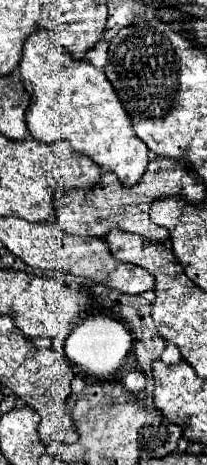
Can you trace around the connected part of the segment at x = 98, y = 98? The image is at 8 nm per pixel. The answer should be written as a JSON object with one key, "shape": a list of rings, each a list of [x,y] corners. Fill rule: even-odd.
{"shape":[[[37,30],[23,44],[19,72],[25,90],[27,84],[33,84],[31,104],[25,114],[31,136],[45,144],[67,140],[73,150],[91,158],[103,172],[117,174],[125,188],[137,186],[151,160],[149,148],[133,134],[131,118],[121,106],[105,72],[85,60],[73,60],[53,38],[53,32]]]}

